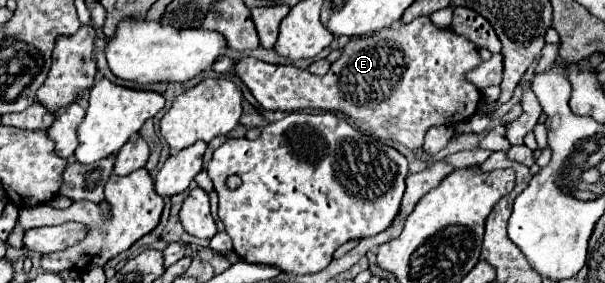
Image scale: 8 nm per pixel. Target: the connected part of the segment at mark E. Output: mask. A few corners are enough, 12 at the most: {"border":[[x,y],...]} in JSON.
{"border":[[429,16],[325,76],[241,58],[265,110],[339,112],[415,150],[477,112],[479,48]]}

